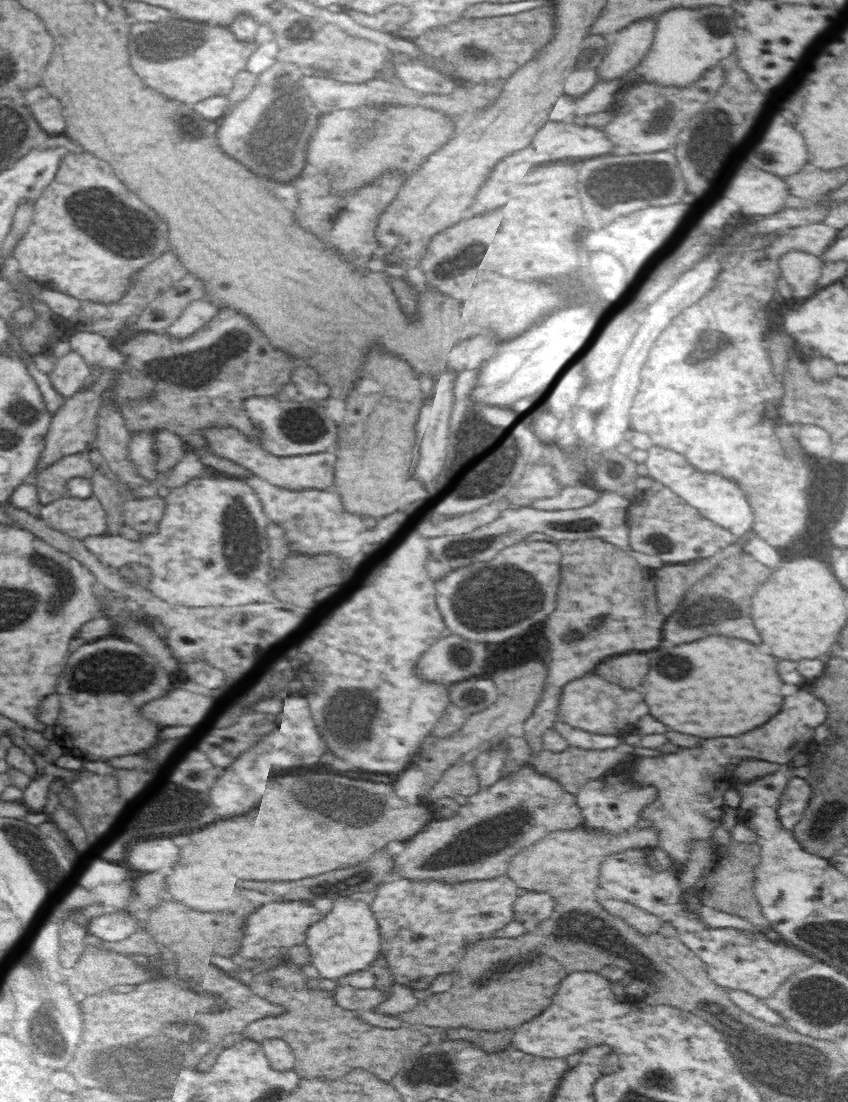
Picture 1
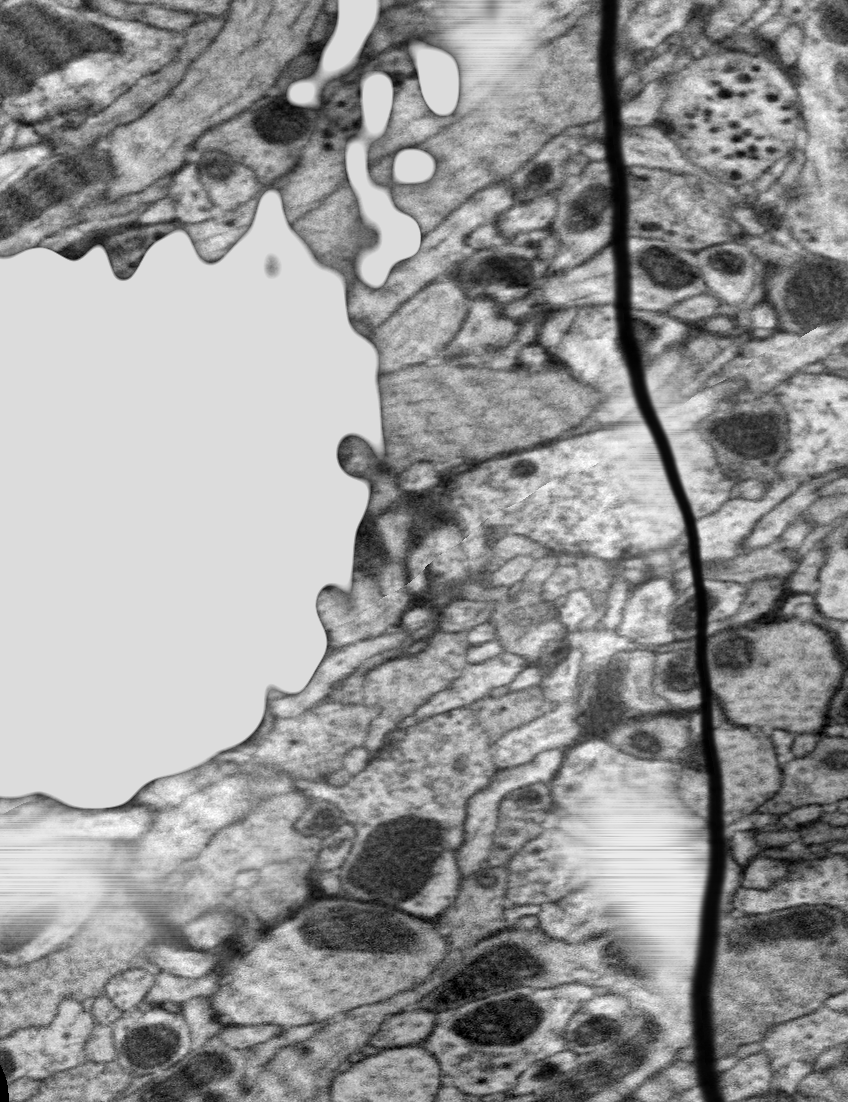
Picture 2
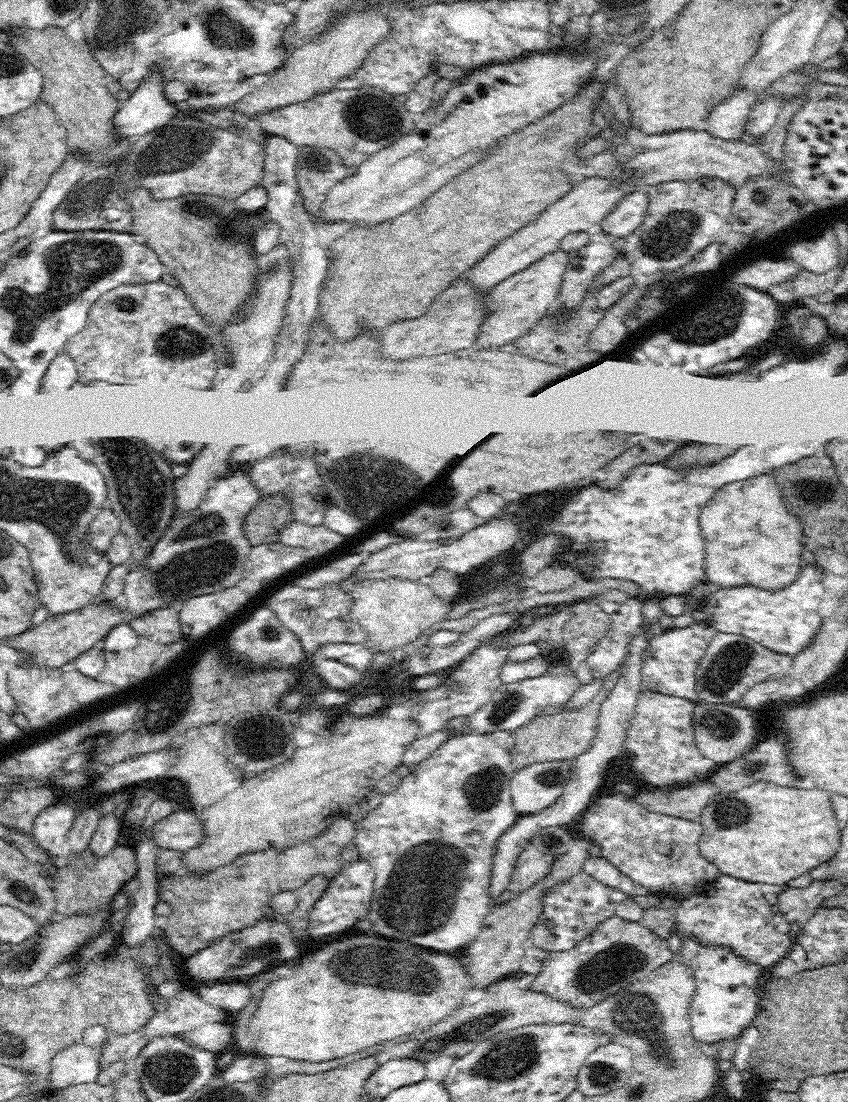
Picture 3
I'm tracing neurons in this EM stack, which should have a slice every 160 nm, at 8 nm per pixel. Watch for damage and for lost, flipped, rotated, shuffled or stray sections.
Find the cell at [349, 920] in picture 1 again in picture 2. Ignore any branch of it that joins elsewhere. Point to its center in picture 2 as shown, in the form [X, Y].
[394, 1082]

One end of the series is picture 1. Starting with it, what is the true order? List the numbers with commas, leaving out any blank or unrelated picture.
1, 3, 2

